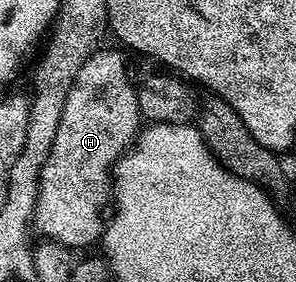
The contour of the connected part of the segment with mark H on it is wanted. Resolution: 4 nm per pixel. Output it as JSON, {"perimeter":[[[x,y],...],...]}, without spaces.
{"perimeter":[[[101,49],[95,51],[86,61],[86,65],[82,65],[82,69],[78,69],[78,77],[74,77],[74,85],[70,89],[70,97],[66,97],[66,109],[62,109],[62,121],[58,121],[58,137],[54,137],[54,149],[50,149],[50,157],[46,157],[46,165],[42,165],[42,173],[40,174],[40,188],[38,189],[38,197],[36,198],[36,214],[34,216],[35,230],[40,230],[45,240],[53,243],[61,243],[62,246],[69,249],[77,249],[76,247],[88,247],[92,242],[99,240],[102,235],[102,222],[100,223],[100,214],[104,211],[104,206],[108,203],[108,183],[110,187],[110,176],[113,174],[114,168],[120,162],[120,158],[126,154],[129,147],[136,142],[137,135],[142,130],[142,116],[140,114],[140,106],[138,105],[138,97],[136,96],[137,84],[132,83],[132,79],[128,76],[128,63],[124,60],[125,52],[107,51]]]}

